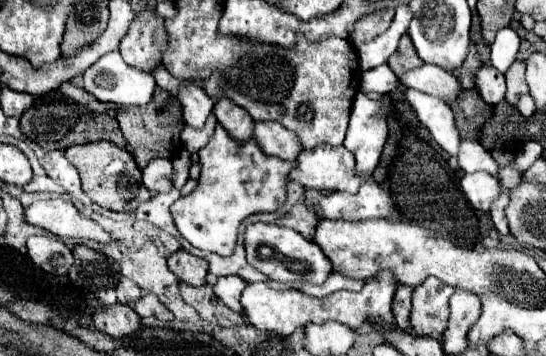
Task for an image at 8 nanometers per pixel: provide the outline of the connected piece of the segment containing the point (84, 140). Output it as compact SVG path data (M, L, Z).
M58 90L48 92L44 96L38 96L30 110L26 110L20 118L20 130L24 136L28 136L32 142L46 150L66 150L74 144L88 144L98 140L110 140L120 148L126 148L126 140L118 128L118 122L110 114L94 114L86 106L72 102Z

